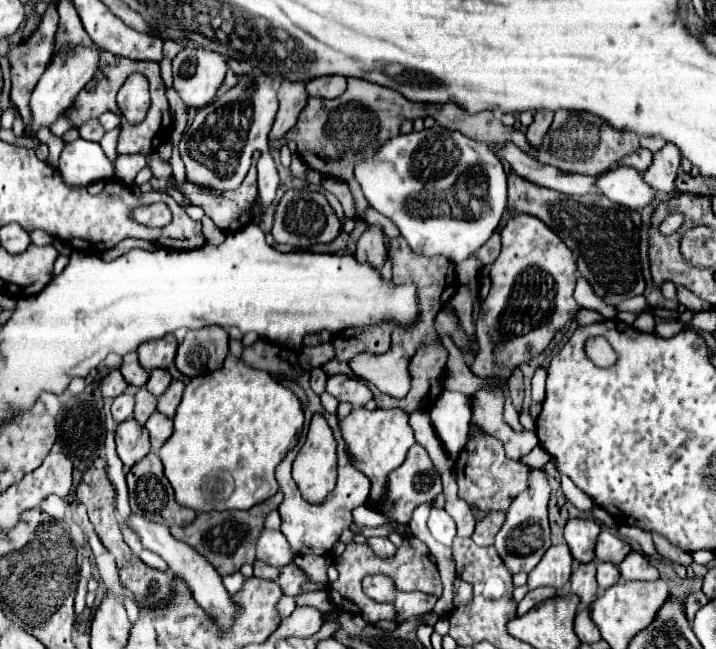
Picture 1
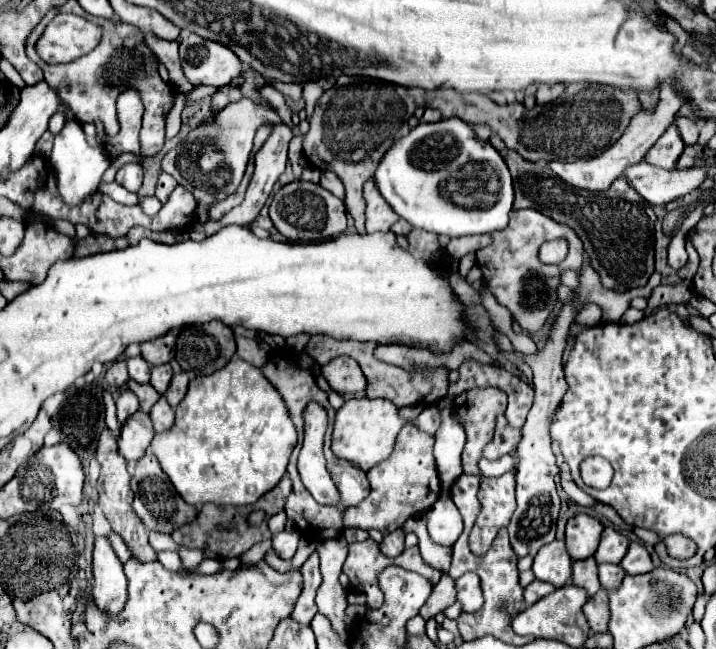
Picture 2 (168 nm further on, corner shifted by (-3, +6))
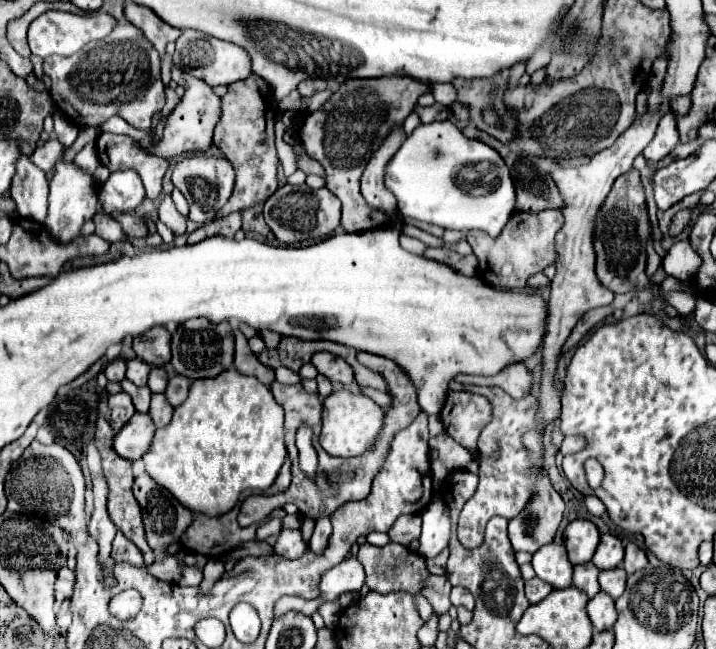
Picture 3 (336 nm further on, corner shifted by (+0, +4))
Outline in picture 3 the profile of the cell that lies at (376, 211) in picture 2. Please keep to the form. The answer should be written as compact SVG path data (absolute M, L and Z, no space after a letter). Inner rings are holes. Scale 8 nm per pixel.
M399 127L397 131L393 131L393 135L389 135L389 139L385 139L385 143L369 159L369 163L363 171L363 177L361 177L363 199L369 203L371 209L385 213L389 219L395 219L397 203L395 203L393 195L389 195L389 191L385 191L385 187L383 187L383 171L385 171L387 161L397 151L397 147L401 147L403 139L405 139L405 135L403 135L403 129Z

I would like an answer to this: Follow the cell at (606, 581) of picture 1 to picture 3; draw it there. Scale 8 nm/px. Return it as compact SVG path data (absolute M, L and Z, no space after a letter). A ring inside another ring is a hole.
M615 567L609 571L601 571L599 573L599 585L601 585L601 591L605 591L613 599L617 599L625 591L625 569Z

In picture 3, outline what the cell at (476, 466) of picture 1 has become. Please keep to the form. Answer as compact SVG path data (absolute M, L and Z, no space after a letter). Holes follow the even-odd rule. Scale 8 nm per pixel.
M451 391L441 411L445 431L449 431L449 435L469 451L477 449L479 433L491 421L491 417L493 407L489 399L469 391Z

